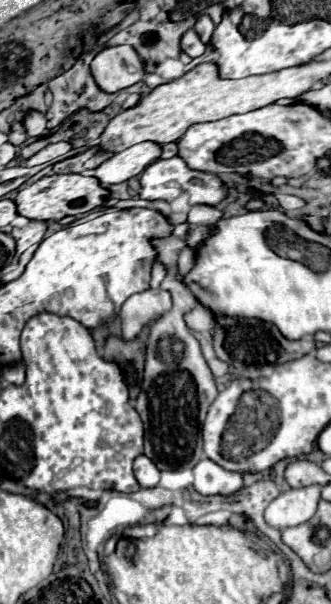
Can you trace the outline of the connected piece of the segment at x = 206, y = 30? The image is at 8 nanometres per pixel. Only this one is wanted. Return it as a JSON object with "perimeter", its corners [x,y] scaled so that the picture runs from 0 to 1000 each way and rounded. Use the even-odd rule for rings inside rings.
{"perimeter":[[[598,26],[598,40],[586,40],[586,50],[598,53],[604,66],[622,73],[622,70],[634,70],[634,60],[640,60],[640,50],[647,50],[647,36],[628,26]]]}

